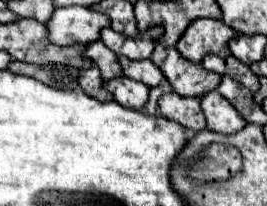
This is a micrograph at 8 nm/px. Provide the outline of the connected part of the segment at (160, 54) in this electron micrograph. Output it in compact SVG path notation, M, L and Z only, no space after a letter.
M156 44L150 60L162 70L172 90L180 96L200 98L202 94L216 90L222 80L220 74L212 74L204 70L200 64L194 64L182 58L176 48L164 48Z

